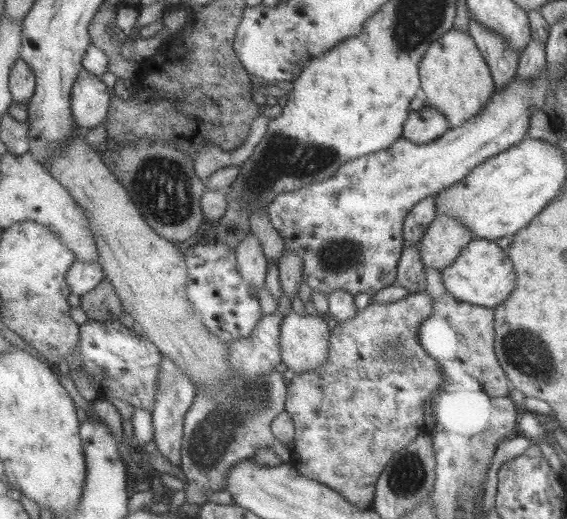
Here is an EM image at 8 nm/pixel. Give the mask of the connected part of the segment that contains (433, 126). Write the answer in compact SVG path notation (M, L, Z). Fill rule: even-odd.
M425 105L418 111L411 111L404 124L402 137L414 144L427 144L442 137L450 129L448 118L440 110Z

